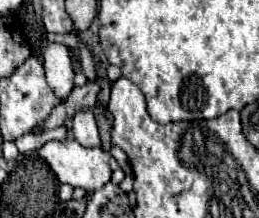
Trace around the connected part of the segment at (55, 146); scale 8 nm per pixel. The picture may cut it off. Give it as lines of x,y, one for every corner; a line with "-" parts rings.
73,137
45,143
39,149
39,155
51,165
59,183
81,187
87,193
97,191
111,177
111,155
101,147
83,147

